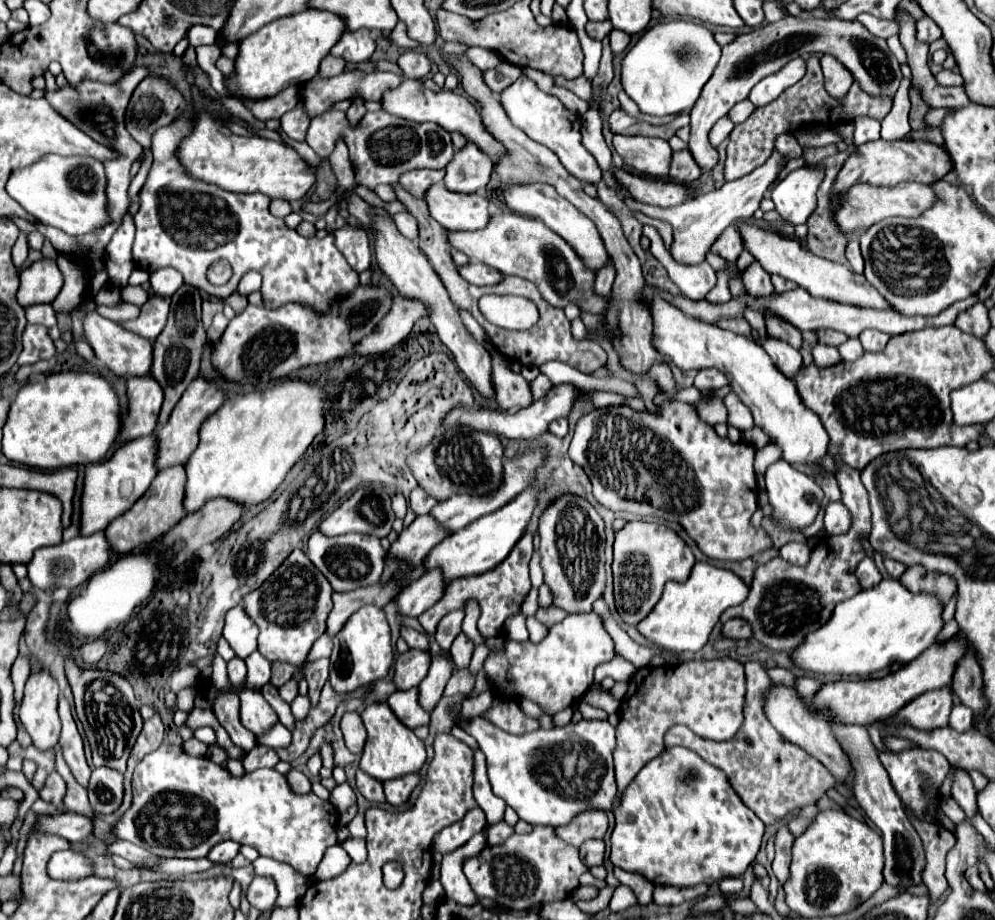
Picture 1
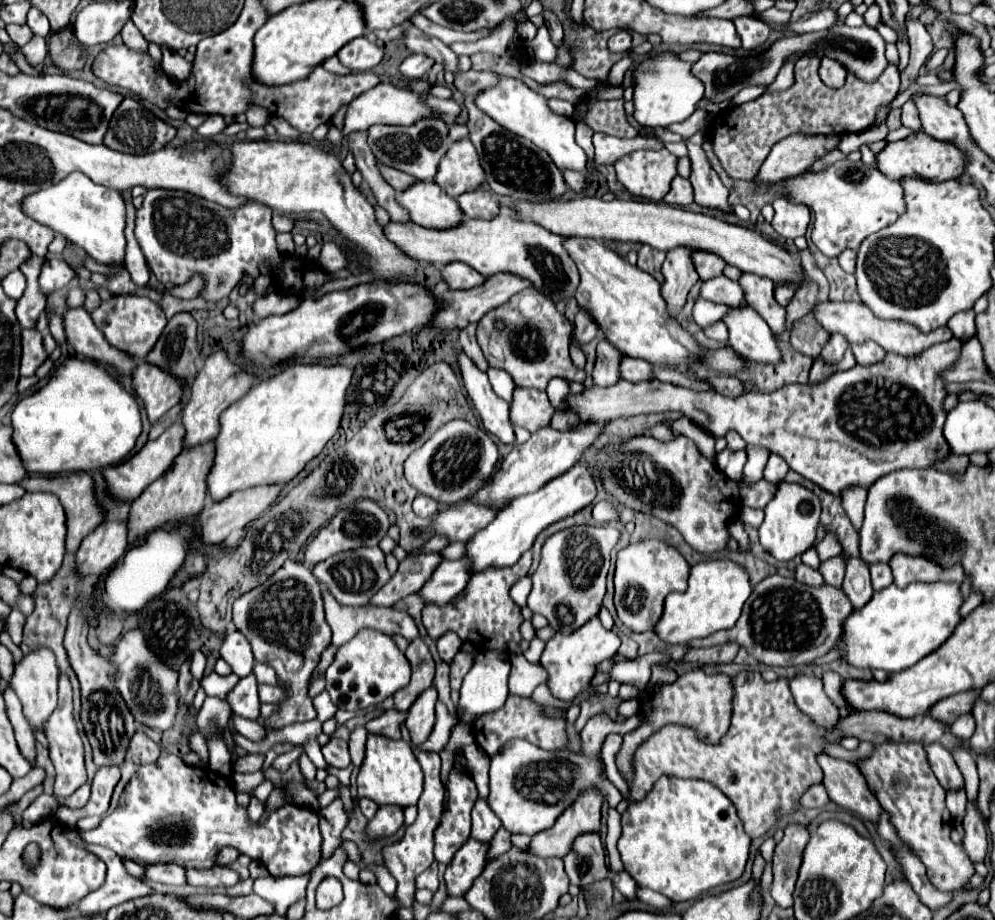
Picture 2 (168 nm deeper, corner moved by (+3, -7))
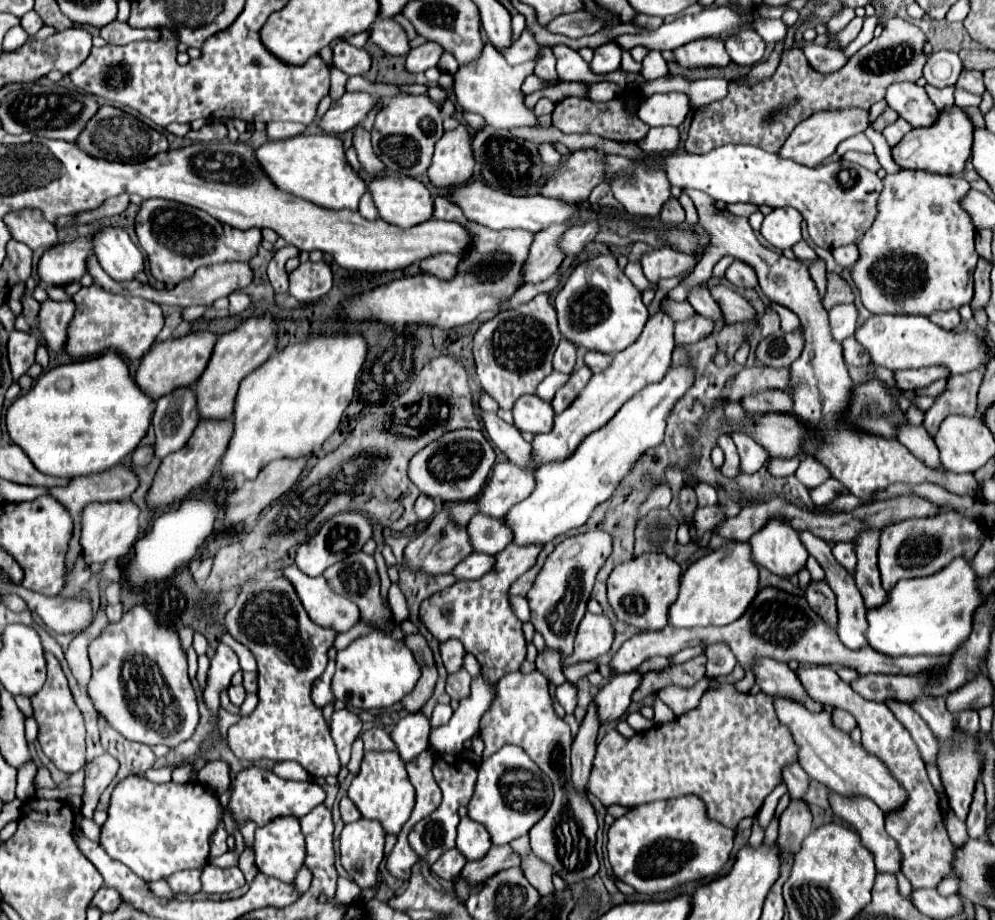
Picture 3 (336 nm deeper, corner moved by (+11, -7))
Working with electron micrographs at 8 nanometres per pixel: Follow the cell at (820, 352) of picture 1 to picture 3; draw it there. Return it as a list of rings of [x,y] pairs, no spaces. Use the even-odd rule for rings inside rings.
[[[854,304],[834,306],[834,308],[828,312],[828,316],[830,316],[832,338],[834,338],[836,342],[842,342],[842,340],[846,340],[848,336],[854,334],[856,324],[858,324],[858,320],[856,320],[858,312],[856,312]]]

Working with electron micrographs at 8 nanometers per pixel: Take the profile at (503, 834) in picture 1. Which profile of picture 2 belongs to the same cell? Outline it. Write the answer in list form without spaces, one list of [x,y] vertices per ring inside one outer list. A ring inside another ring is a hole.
[[[468,840],[452,858],[452,862],[446,868],[446,886],[450,896],[464,896],[468,892],[468,886],[472,886],[472,880],[480,876],[486,864],[486,852],[488,844],[482,844],[478,840]]]

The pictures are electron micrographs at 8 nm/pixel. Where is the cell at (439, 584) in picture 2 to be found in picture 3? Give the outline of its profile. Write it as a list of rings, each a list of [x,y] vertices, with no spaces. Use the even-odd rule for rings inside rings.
[[[474,552],[466,556],[460,564],[456,564],[456,568],[450,574],[458,580],[478,580],[480,576],[484,576],[484,572],[492,568],[492,564],[494,564],[494,556]]]

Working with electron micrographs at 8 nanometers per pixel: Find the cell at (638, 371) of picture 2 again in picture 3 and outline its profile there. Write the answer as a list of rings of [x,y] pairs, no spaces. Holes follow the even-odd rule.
[[[588,352],[584,360],[586,360],[586,366],[592,372],[602,372],[612,364],[612,356],[610,354],[602,354],[602,352]]]

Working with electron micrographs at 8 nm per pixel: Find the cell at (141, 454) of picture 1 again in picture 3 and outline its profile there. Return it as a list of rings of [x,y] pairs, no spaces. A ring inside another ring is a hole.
[[[180,388],[162,396],[156,402],[152,424],[158,424],[154,458],[162,460],[168,454],[180,450],[198,426],[196,398],[192,396],[192,388]]]

